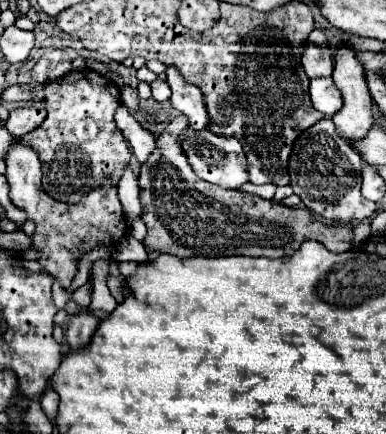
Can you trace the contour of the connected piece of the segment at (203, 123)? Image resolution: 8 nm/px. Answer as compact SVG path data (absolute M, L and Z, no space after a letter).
M167 66L167 84L171 88L171 104L175 110L185 114L191 122L191 128L203 130L209 128L209 114L205 112L205 96L199 88L185 84L181 74L175 70L175 66Z

